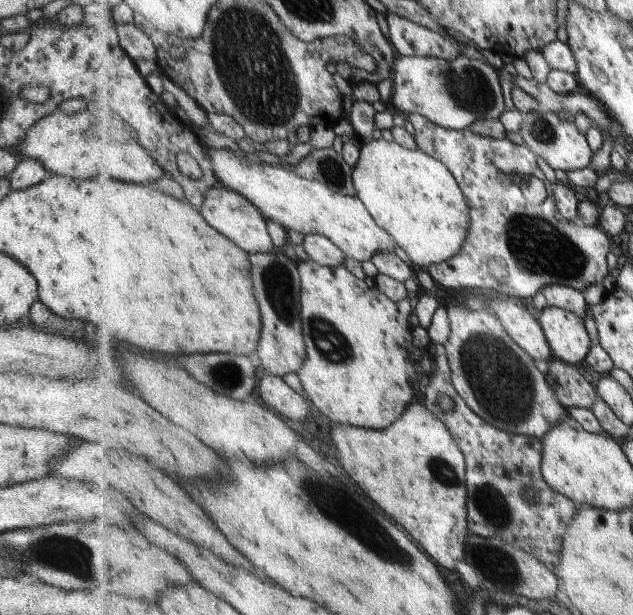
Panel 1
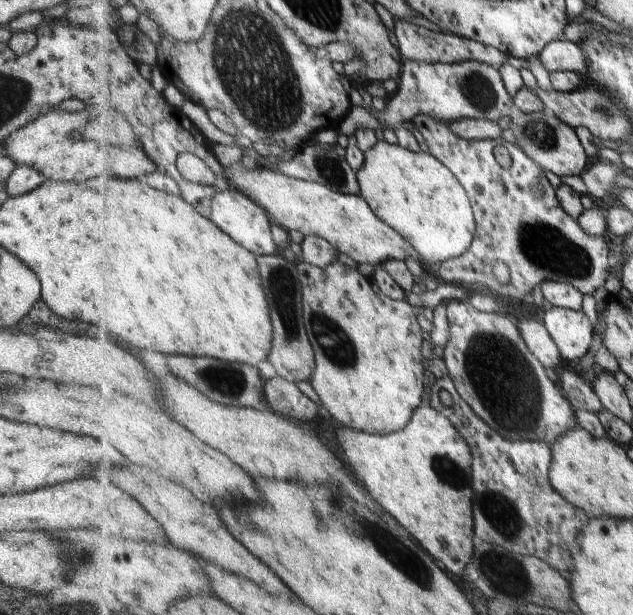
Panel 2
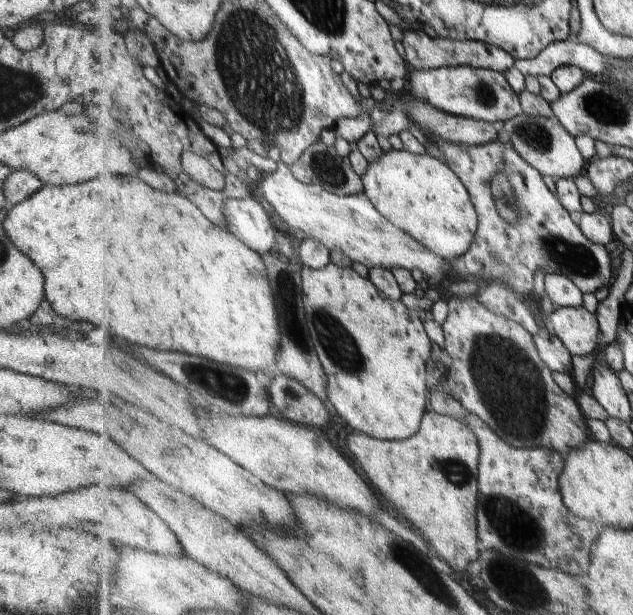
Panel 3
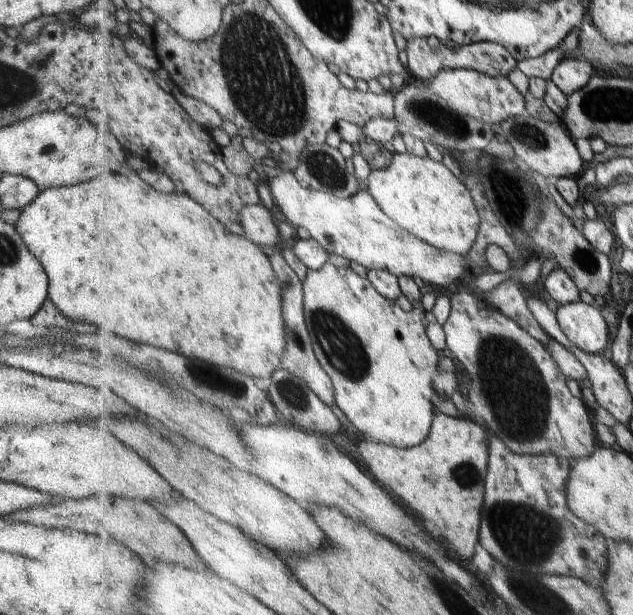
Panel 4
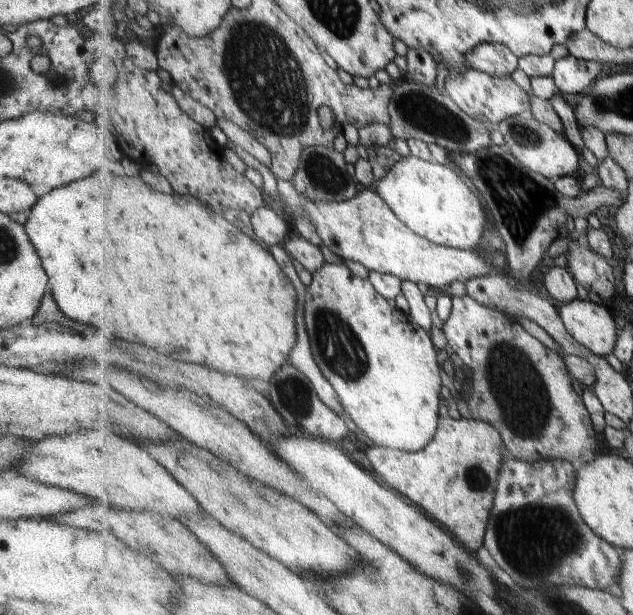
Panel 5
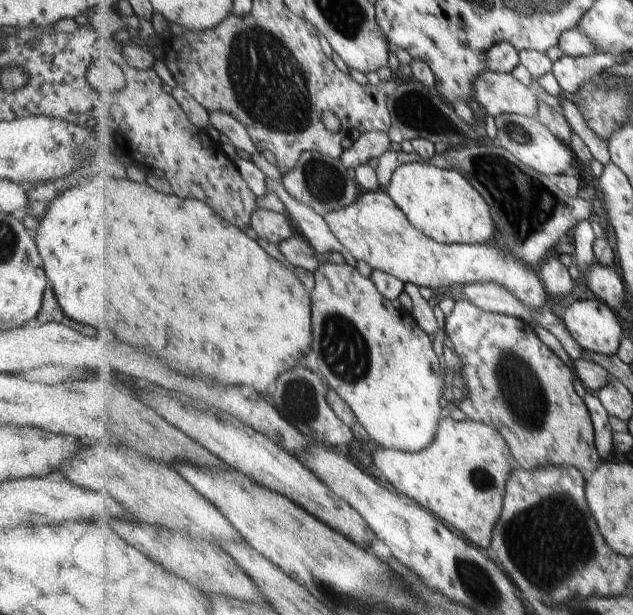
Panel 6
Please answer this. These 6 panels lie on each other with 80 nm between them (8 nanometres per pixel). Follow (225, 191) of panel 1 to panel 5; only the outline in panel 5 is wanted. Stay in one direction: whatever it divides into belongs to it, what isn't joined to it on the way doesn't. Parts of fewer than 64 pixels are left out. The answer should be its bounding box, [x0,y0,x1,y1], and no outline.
[252,207,292,248]

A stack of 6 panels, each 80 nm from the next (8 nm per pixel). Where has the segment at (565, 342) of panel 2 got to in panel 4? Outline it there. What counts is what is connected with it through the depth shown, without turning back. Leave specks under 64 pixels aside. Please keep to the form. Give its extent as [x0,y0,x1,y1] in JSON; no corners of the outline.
[556,301,611,355]

